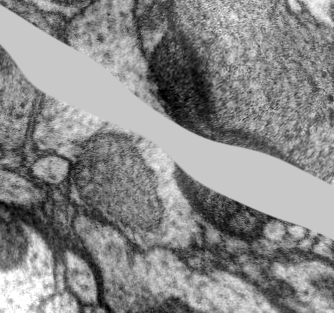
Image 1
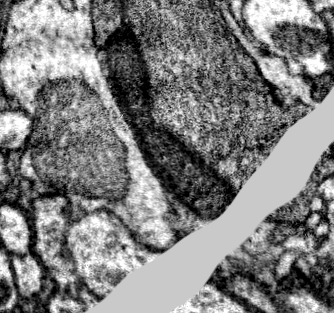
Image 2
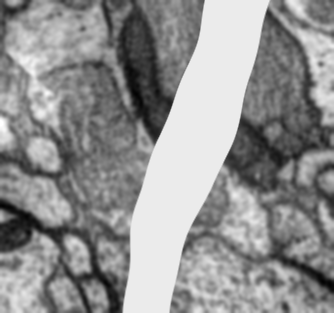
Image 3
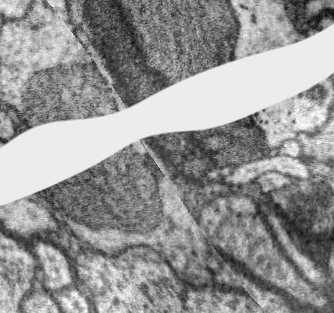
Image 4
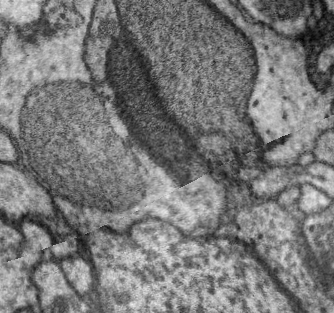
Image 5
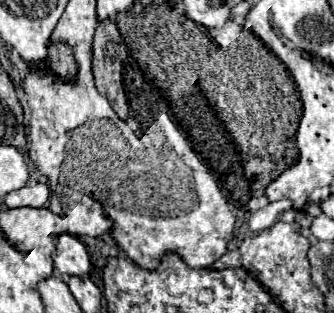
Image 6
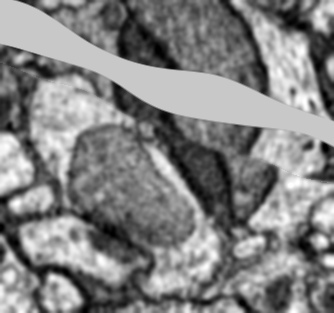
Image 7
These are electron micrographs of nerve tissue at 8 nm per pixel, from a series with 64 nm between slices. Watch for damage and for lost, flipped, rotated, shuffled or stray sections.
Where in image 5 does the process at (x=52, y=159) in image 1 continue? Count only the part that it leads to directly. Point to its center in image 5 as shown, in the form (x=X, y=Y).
(x=0, y=148)

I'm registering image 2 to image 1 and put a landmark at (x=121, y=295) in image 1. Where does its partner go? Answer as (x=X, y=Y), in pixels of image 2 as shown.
(x=56, y=245)

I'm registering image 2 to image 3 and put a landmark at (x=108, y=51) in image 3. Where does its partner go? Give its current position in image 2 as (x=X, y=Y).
(x=93, y=66)

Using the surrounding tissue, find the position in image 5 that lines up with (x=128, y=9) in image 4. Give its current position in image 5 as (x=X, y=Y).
(x=150, y=61)

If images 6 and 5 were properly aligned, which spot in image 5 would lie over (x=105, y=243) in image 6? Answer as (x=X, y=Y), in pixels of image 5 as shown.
(x=67, y=231)

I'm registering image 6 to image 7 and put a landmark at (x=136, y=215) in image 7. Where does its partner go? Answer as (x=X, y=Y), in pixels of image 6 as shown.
(x=138, y=192)

